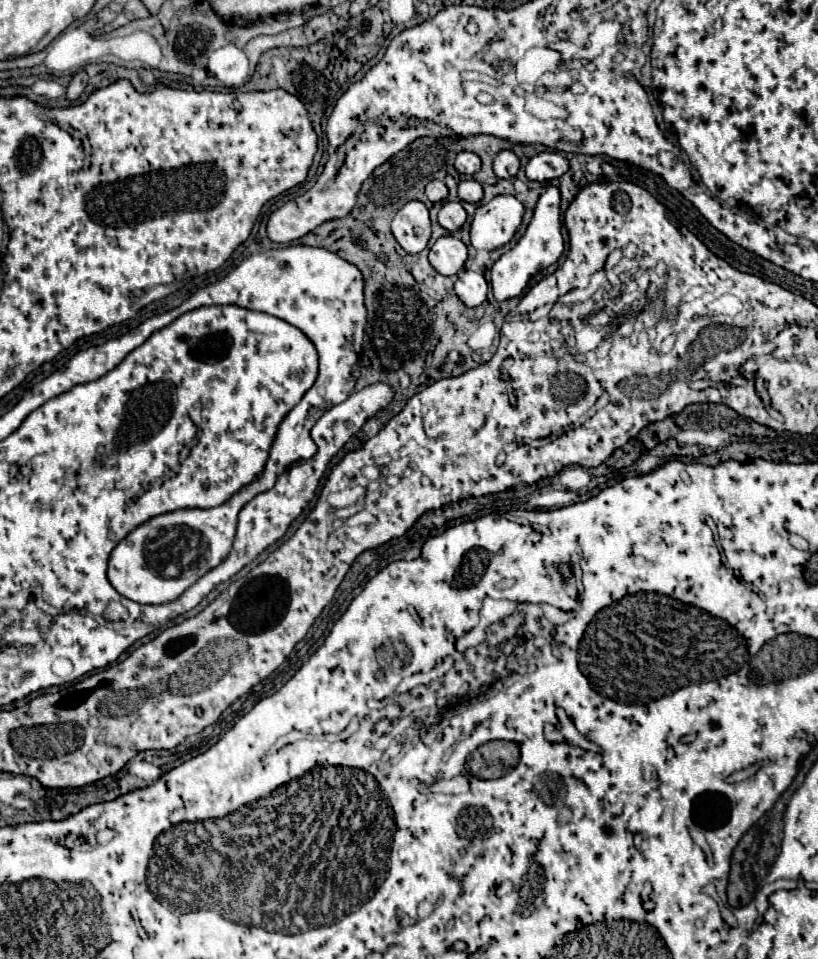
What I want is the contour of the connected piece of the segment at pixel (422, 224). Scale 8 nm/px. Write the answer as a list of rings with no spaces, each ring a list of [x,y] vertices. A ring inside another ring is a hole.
[[[412,200],[402,206],[392,220],[392,234],[406,252],[422,252],[430,240],[428,208],[418,200]]]

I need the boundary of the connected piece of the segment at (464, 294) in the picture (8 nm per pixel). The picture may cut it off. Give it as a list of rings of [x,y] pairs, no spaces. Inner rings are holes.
[[[462,270],[462,272],[458,272],[454,290],[466,306],[480,306],[486,300],[488,284],[486,284],[484,274],[472,272],[472,270]]]

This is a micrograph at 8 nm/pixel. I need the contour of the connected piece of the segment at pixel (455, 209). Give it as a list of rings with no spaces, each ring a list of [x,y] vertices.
[[[446,202],[438,212],[438,222],[448,232],[456,232],[466,222],[466,210],[460,202]]]

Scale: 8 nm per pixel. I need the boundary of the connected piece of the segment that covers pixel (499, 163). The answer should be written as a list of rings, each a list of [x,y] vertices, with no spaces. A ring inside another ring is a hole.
[[[502,150],[496,158],[494,158],[494,174],[498,178],[506,178],[512,180],[516,176],[520,168],[520,162],[516,158],[516,154],[512,150]]]

